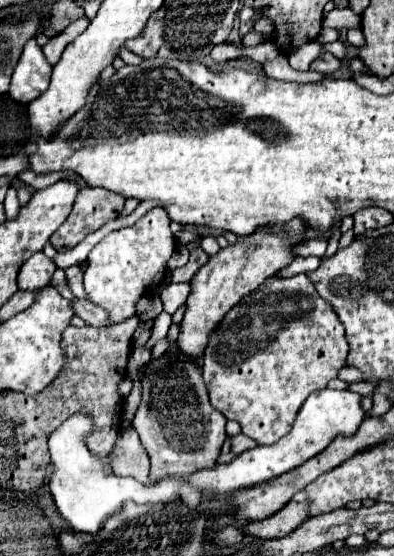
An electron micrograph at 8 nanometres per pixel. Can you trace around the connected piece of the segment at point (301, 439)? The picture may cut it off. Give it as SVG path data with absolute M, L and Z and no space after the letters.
M329 387L313 391L311 397L303 403L301 411L297 413L293 429L285 437L281 437L277 443L267 445L267 447L259 445L255 449L249 449L227 465L215 465L213 469L203 469L203 471L189 475L187 481L191 481L191 485L195 485L195 487L201 487L205 497L219 499L227 505L227 501L231 499L231 495L237 489L251 487L251 485L269 481L273 477L279 477L279 475L295 469L297 465L303 465L317 453L321 453L335 437L353 435L359 429L363 417L365 417L365 413L361 409L359 393L337 391L337 389L329 389Z

